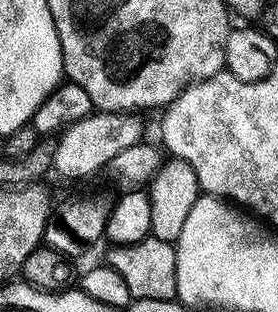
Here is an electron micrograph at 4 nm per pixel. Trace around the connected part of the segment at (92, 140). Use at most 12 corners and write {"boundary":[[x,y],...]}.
{"boundary":[[95,112],[54,142],[53,173],[90,178],[143,141],[137,113]]}

